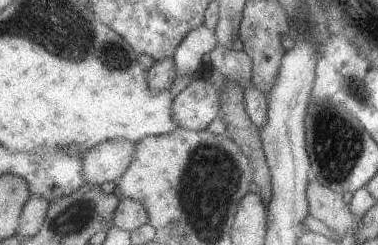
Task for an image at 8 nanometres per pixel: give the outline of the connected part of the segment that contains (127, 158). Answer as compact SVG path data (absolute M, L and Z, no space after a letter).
M114 139L103 142L83 156L88 183L117 183L131 169L137 156L138 145L134 141Z

